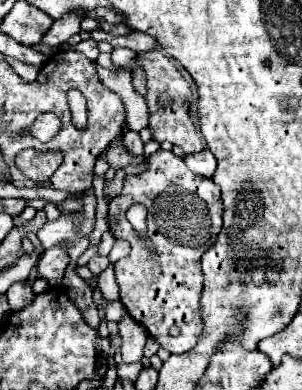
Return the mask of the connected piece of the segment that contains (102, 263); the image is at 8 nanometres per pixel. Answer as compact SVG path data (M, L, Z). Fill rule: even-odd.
M95 254L91 260L89 260L89 264L87 264L87 268L93 272L93 274L101 274L105 268L109 266L109 258L107 256L99 256L99 254Z

